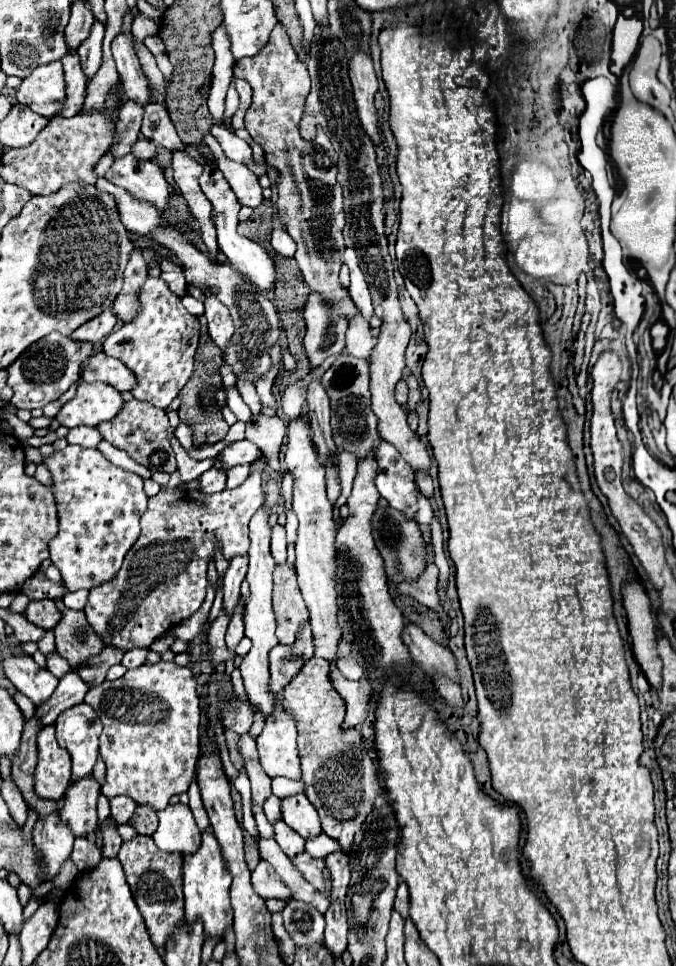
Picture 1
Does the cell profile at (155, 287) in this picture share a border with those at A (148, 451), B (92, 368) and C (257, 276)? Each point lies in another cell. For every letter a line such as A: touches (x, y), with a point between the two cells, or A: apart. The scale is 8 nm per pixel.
A: touches (150, 403)
B: touches (124, 365)
C: apart

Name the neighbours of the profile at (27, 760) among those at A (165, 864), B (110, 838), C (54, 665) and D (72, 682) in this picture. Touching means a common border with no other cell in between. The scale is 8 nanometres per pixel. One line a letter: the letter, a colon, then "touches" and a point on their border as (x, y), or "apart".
A: apart
B: apart
C: apart
D: touches (38, 721)

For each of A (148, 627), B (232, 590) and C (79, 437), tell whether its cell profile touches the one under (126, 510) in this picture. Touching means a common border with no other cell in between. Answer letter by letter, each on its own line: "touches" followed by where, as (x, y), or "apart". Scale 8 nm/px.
A: touches (128, 550)
B: apart
C: touches (82, 446)

